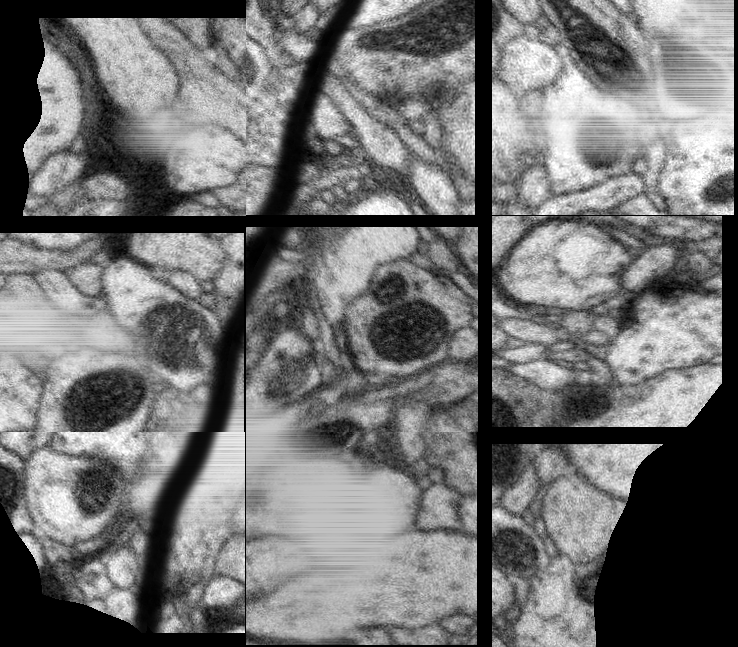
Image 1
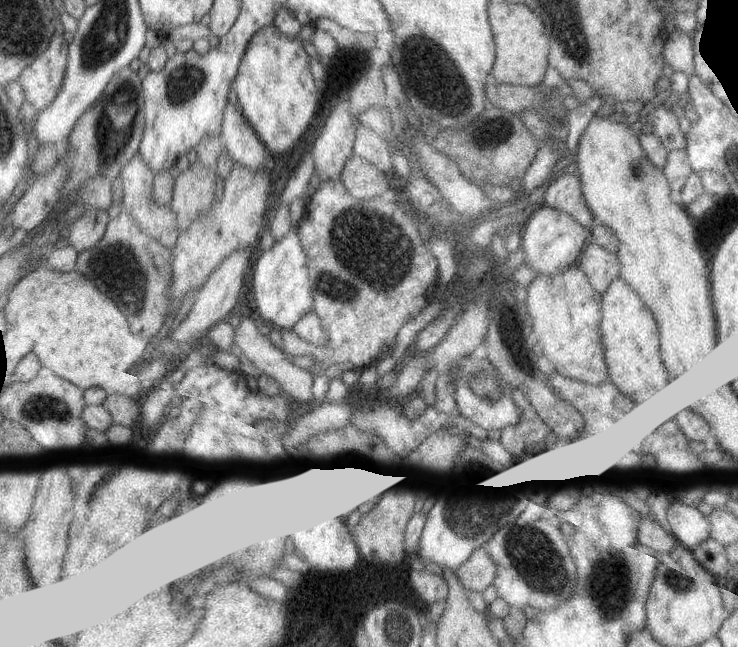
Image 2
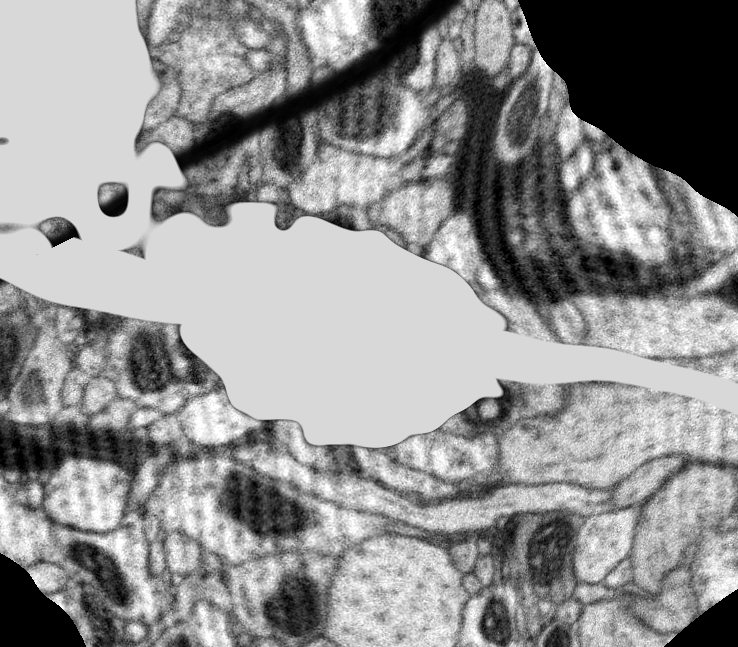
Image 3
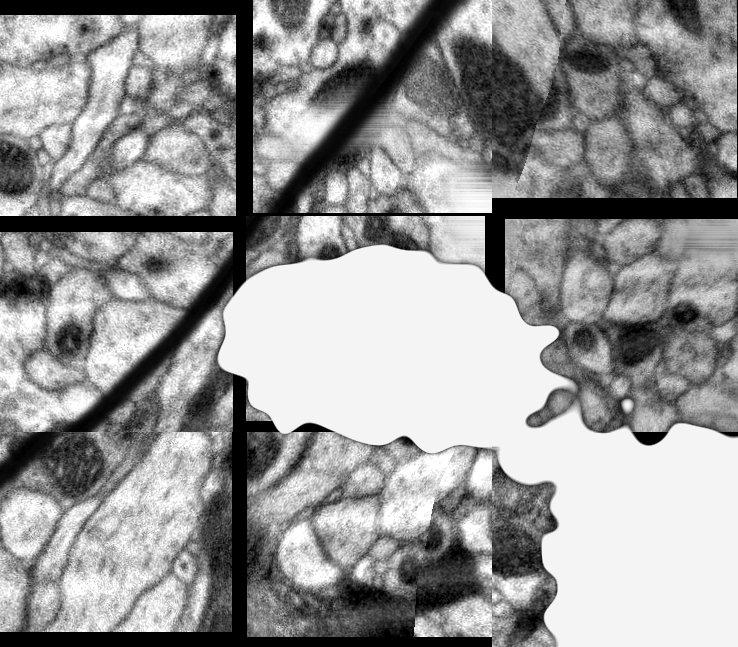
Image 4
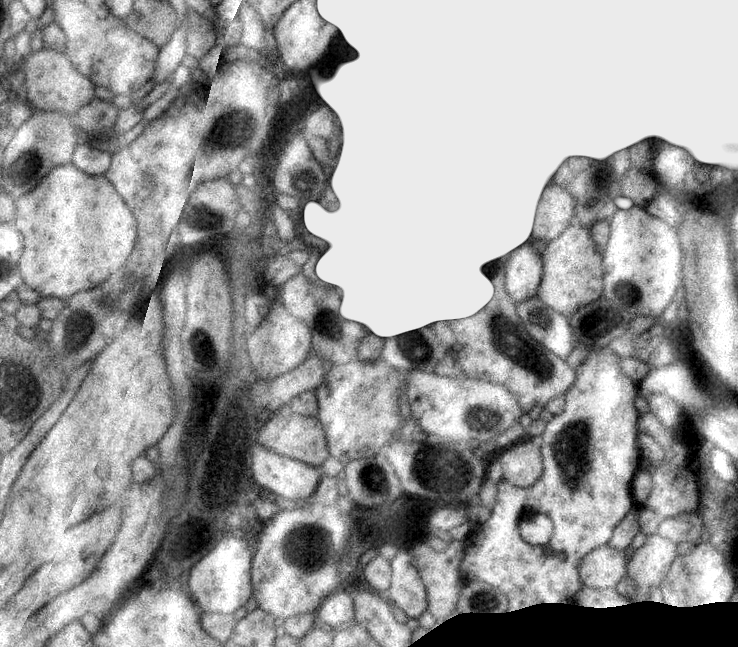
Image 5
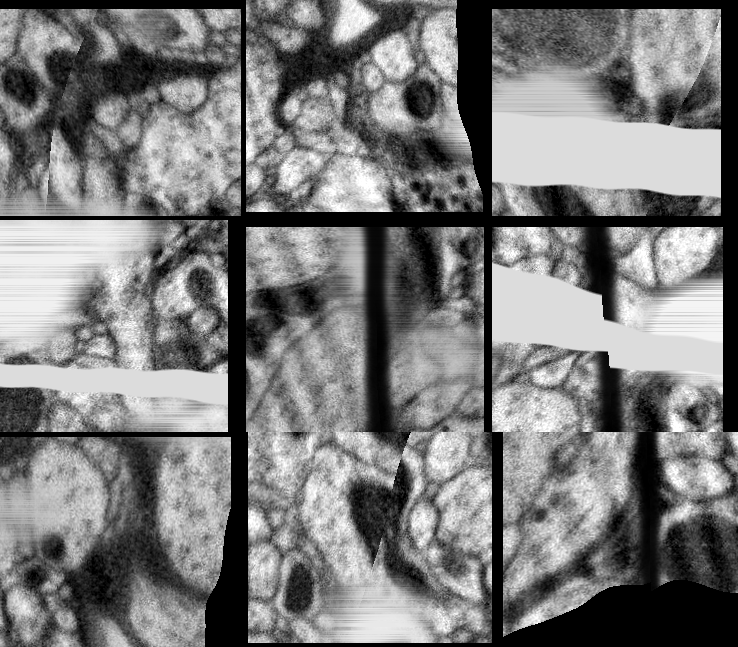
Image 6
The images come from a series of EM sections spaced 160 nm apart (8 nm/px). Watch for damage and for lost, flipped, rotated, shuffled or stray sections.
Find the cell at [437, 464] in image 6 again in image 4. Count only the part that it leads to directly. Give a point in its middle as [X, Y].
[633, 240]

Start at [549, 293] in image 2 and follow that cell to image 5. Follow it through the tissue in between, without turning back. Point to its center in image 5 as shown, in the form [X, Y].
[573, 266]

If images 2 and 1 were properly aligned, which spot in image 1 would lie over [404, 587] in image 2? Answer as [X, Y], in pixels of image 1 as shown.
[101, 252]

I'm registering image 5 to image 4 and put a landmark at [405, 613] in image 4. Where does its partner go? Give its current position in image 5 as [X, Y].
[373, 522]

